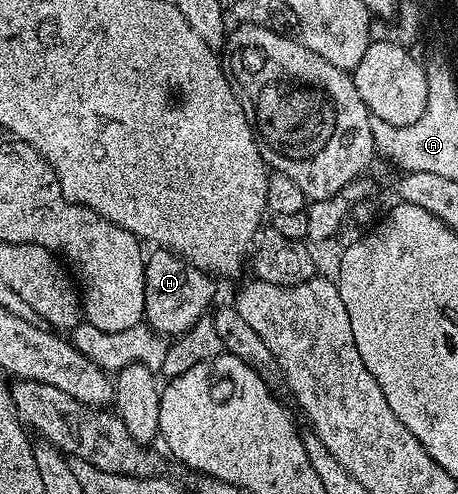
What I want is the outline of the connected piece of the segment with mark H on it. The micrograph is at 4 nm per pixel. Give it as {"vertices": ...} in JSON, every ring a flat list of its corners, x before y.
{"vertices":[[154,248,152,252,153,253,151,254,150,252,148,254,148,257,144,260,143,266,143,272,145,273,145,305,143,306,144,320,146,321,146,324,151,327,152,330,158,332,159,334,165,337,178,337,184,332,188,331,192,327,192,325,195,324,199,319,204,318,204,315,208,312,206,311,206,309,210,305,217,291,216,283,218,282,214,279,213,275,199,269,198,267,192,266,186,260,180,259,178,254,168,250,167,248]]}

